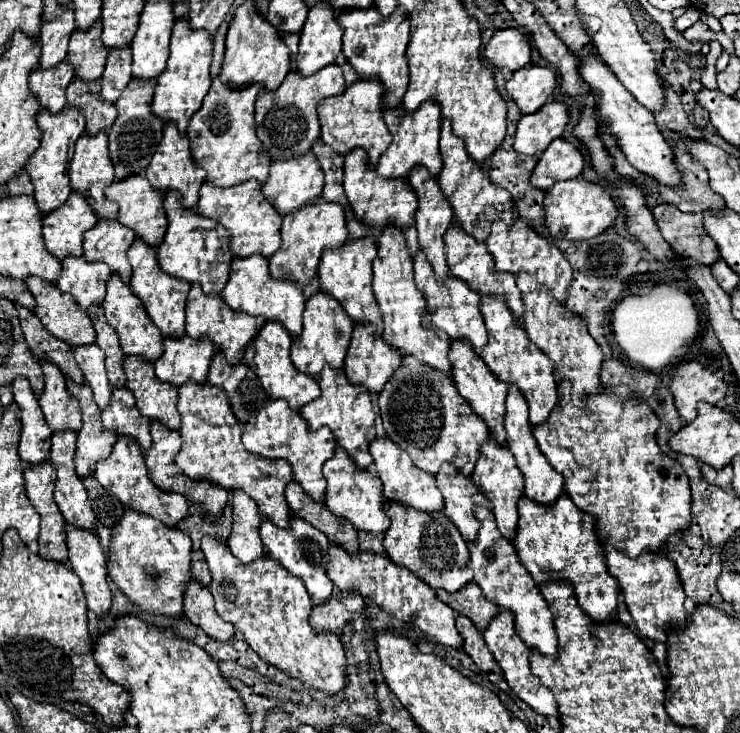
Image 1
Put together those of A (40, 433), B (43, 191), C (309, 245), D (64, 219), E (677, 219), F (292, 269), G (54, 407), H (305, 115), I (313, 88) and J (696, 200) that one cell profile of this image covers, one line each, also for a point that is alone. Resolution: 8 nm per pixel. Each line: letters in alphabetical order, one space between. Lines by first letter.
A
B
C F
D
E
G
H I
J

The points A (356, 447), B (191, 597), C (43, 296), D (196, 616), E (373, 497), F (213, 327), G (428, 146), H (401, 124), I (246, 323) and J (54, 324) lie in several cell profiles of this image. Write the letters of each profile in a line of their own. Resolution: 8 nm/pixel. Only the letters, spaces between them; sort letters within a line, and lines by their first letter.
A
B D
C J
E
F I
G H

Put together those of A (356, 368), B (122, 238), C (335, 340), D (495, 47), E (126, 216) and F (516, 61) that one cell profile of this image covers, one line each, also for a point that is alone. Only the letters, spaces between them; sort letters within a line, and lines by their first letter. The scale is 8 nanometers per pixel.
A
B
C
D F
E

